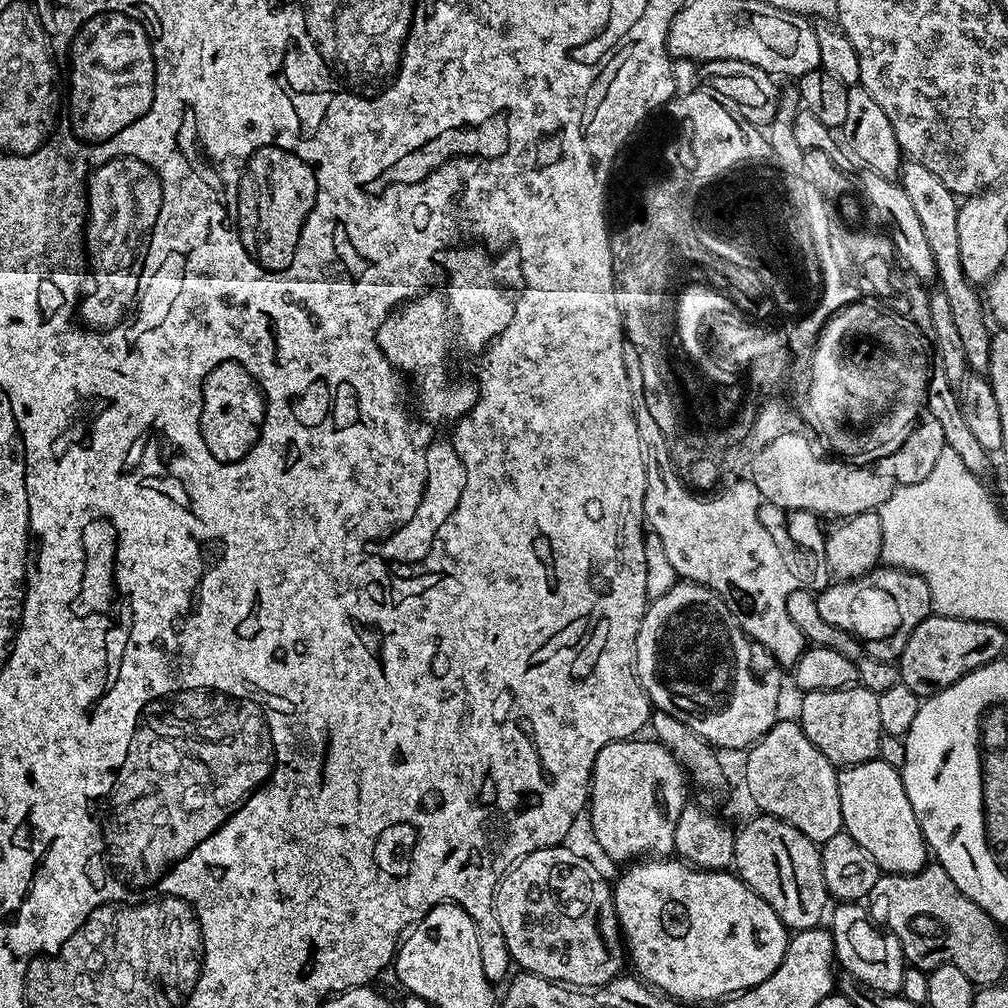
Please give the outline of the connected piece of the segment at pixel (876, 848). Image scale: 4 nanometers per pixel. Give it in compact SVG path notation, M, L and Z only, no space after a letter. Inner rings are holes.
M877 758L839 769L836 777L838 778L838 794L842 802L843 831L848 832L850 838L854 838L854 842L858 842L858 846L862 846L866 854L870 854L870 858L874 858L881 873L909 876L925 868L930 860L930 849L918 826L918 818L910 806L910 798L906 798L901 769L897 765L895 768L894 765L887 764L884 758Z

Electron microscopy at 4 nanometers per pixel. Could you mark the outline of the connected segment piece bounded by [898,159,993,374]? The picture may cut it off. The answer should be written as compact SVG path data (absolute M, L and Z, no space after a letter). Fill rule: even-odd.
M917 160L903 161L898 183L906 190L914 211L922 222L926 243L930 246L930 254L934 256L938 288L946 294L946 298L950 298L950 310L954 313L954 323L962 338L962 350L966 350L969 369L976 374L987 373L993 333L988 332L985 301L981 293L979 296L976 293L979 291L969 284L962 270L962 254L958 251L958 198L950 190L946 190L944 183L935 174L930 174L930 170L926 170L926 166L922 166Z

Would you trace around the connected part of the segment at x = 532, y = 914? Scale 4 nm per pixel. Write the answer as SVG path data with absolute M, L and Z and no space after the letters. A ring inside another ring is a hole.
M568 846L523 856L496 887L494 907L517 969L576 990L595 990L625 971L626 945L616 917L613 885Z

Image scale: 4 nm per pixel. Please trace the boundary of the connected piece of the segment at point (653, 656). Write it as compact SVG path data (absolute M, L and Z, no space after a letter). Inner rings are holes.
M680 580L667 594L663 595L662 598L651 601L648 607L644 609L644 617L636 635L636 677L639 678L642 690L648 695L648 701L651 702L653 709L670 714L671 717L688 726L694 734L700 736L701 739L707 741L717 750L723 750L723 748L747 750L758 743L775 726L778 719L776 707L780 704L779 686L776 684L763 684L752 673L752 651L754 651L754 648L749 641L748 635L738 626L734 614L730 614L726 602L717 592L701 584L696 584L692 580Z

